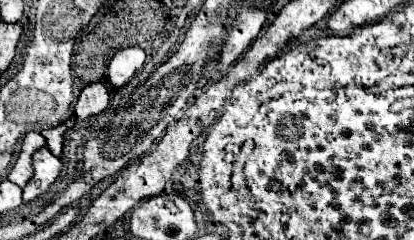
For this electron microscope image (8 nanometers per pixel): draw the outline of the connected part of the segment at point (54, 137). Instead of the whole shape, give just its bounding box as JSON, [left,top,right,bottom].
[42,121,70,157]

